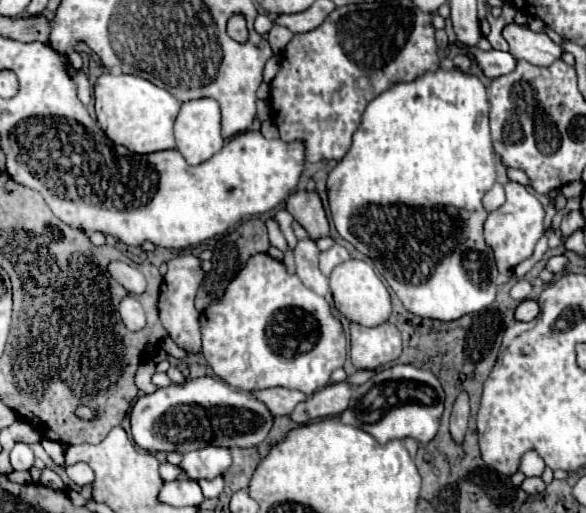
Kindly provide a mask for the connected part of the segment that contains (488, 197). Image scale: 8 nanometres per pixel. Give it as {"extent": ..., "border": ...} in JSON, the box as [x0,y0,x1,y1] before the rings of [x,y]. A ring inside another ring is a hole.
{"extent":[482,183,504,211],"border":[[[496,183],[496,185],[484,195],[482,203],[484,203],[484,209],[486,209],[486,211],[498,209],[498,207],[504,203],[504,187],[502,187],[500,183]]]}

